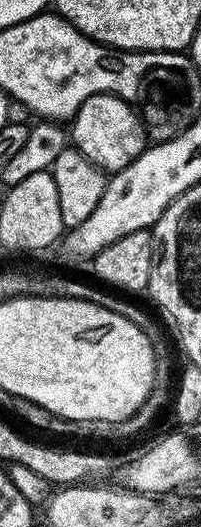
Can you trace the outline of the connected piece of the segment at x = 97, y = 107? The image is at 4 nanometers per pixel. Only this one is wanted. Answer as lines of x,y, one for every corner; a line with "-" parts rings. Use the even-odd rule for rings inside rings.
98,93
85,99
70,122
69,137
85,159
108,174
120,173
145,148
145,126
138,112
114,93

